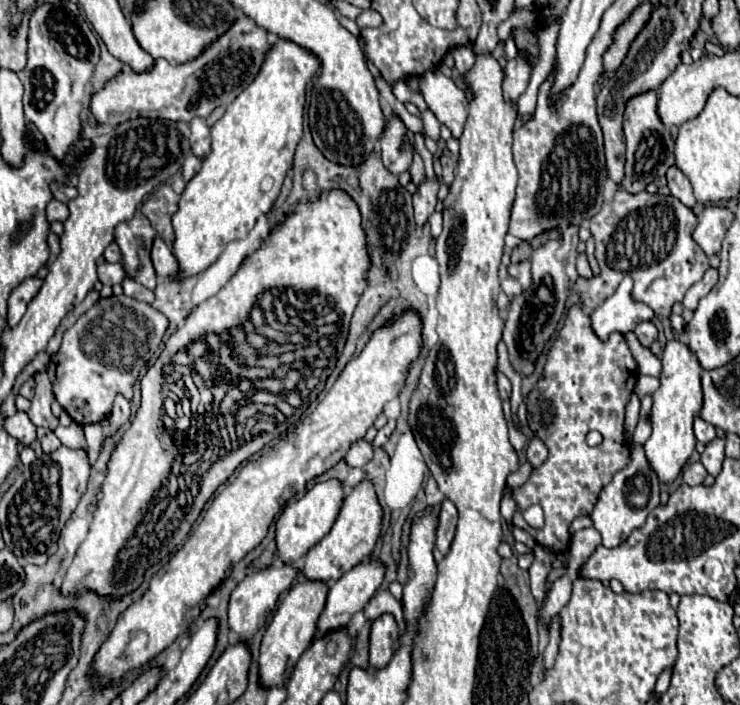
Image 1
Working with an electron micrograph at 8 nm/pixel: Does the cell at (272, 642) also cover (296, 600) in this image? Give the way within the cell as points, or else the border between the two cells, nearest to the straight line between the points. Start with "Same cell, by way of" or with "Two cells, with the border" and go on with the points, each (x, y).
Same cell, by way of (278, 627)

